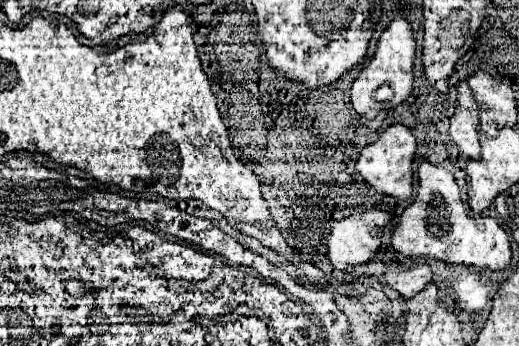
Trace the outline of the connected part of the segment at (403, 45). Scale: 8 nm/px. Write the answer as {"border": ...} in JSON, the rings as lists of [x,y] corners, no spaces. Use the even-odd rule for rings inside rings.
{"border":[[[398,16],[388,24],[386,32],[382,34],[382,38],[378,42],[376,54],[372,56],[372,60],[364,66],[364,70],[352,84],[352,106],[358,112],[358,116],[368,120],[368,122],[364,122],[364,126],[370,128],[372,132],[378,132],[386,114],[410,96],[412,86],[414,86],[414,58],[416,58],[416,42],[412,36],[412,28],[402,16]],[[382,84],[388,84],[394,90],[394,98],[388,102],[378,102],[374,96],[374,92]]]}

